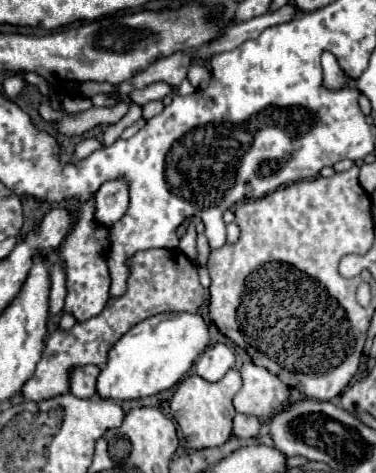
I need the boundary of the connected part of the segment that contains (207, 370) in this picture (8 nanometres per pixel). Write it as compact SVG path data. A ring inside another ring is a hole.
M225 344L209 346L195 362L195 372L207 382L219 382L235 366L235 354Z

